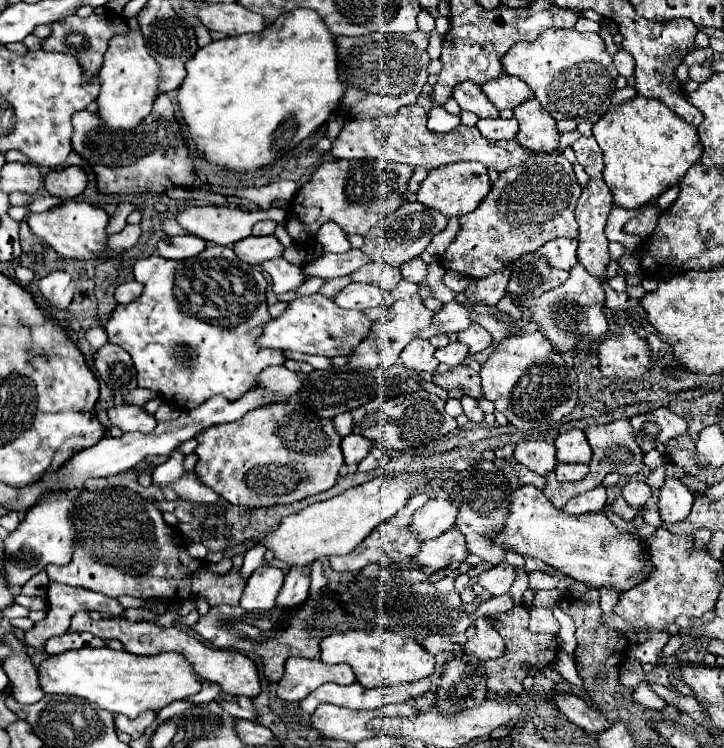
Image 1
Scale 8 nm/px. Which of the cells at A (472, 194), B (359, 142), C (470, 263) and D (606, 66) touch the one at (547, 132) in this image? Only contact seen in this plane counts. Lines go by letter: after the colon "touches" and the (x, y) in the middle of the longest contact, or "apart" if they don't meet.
A: apart
B: touches (522, 146)
C: touches (543, 151)
D: touches (544, 108)

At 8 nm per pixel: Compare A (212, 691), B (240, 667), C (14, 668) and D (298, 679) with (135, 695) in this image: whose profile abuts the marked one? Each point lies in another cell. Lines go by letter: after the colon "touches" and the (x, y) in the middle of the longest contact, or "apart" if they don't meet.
A: touches (198, 692)
B: touches (168, 651)
C: touches (38, 682)
D: apart

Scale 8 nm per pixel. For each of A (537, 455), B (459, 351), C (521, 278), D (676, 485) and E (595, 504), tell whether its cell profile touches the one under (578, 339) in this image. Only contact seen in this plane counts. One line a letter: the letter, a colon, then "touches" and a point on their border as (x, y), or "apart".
A: apart
B: apart
C: touches (548, 290)
D: apart
E: apart

